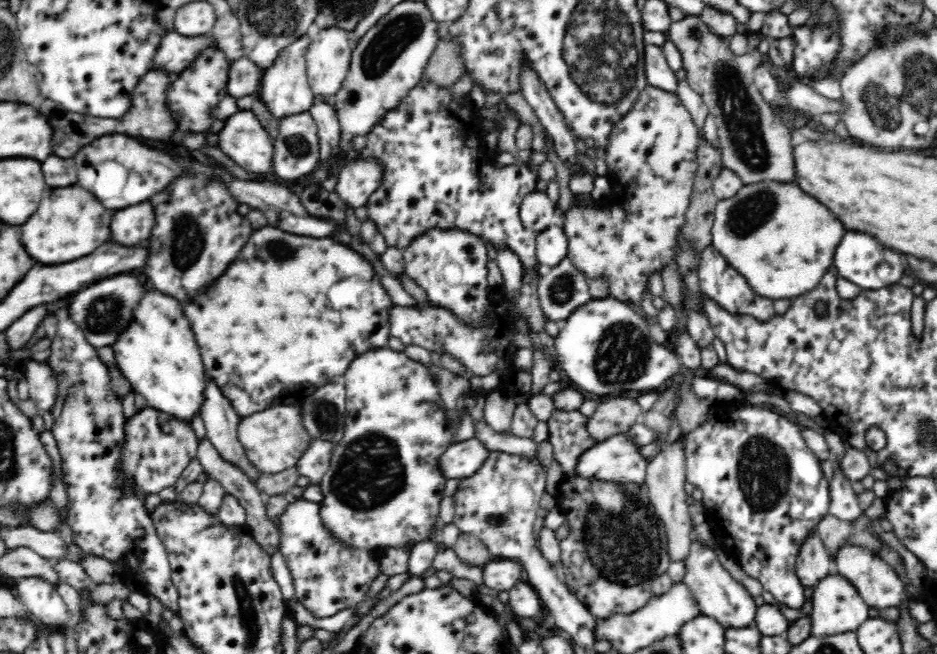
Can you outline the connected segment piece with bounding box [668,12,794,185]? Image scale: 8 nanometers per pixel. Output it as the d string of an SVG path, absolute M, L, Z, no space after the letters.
M684 12L682 18L672 21L668 29L670 39L680 51L685 81L700 95L717 124L724 167L736 172L744 185L762 180L794 180L792 136L763 99L754 80L754 71L761 65L758 47L744 54L734 53L730 49L730 37L712 32L701 14Z

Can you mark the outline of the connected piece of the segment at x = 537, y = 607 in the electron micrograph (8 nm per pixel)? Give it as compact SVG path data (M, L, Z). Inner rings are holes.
M520 579L512 588L507 590L510 613L513 616L532 618L544 609L538 593L526 579Z

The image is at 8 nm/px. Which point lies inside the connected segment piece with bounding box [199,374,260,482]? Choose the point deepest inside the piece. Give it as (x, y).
(220, 420)

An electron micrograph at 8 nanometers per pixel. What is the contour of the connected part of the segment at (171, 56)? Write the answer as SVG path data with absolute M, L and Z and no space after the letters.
M169 30L156 50L156 56L152 60L154 64L150 70L166 69L166 71L180 73L190 68L206 48L214 48L214 46L217 46L216 37L211 33L187 37Z

